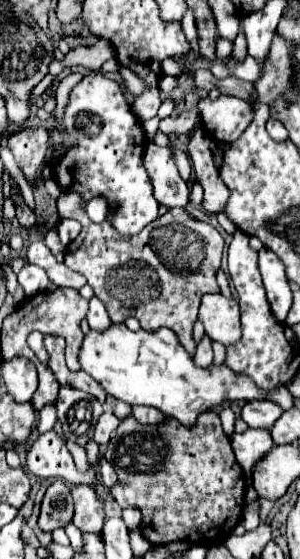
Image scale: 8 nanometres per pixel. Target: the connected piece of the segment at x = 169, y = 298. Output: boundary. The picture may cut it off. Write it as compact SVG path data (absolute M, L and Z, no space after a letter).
M63 192L57 198L57 210L63 218L75 218L83 226L79 236L67 246L65 264L87 278L89 286L95 290L95 296L105 304L109 318L115 324L119 324L125 322L129 316L133 316L141 322L143 330L157 330L161 326L167 326L179 336L187 352L193 354L195 342L191 340L191 330L197 322L199 300L207 292L219 292L217 270L221 266L221 256L225 246L223 236L211 224L195 220L185 208L169 210L167 214L151 222L143 232L139 232L139 236L119 236L115 234L115 230L107 220L103 224L93 224L87 218L85 208L81 206L79 194L75 192Z

